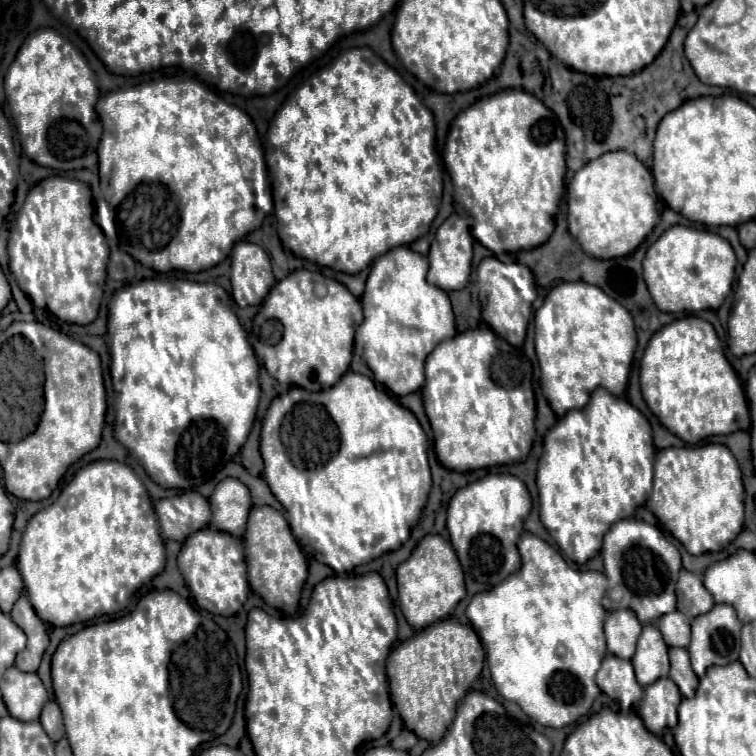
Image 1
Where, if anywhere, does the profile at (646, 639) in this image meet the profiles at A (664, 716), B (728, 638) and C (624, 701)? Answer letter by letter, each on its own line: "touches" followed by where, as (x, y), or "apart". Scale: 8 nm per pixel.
A: touches (655, 681)
B: apart
C: touches (635, 675)

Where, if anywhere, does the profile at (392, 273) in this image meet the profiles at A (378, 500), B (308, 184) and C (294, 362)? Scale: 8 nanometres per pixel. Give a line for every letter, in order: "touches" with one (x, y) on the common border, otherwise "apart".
A: touches (384, 389)
B: touches (387, 251)
C: touches (353, 340)

